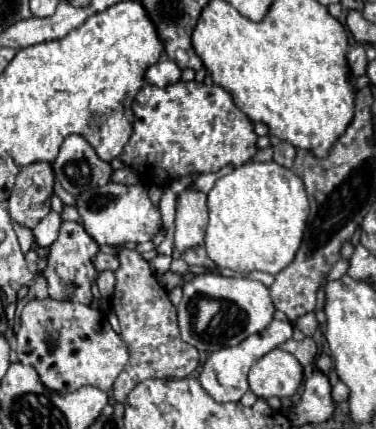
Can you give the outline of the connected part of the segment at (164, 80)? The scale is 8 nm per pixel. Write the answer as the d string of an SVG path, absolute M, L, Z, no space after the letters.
M161 59L151 67L147 67L145 71L145 81L157 87L167 87L171 83L177 83L179 79L181 79L181 69L171 59Z

